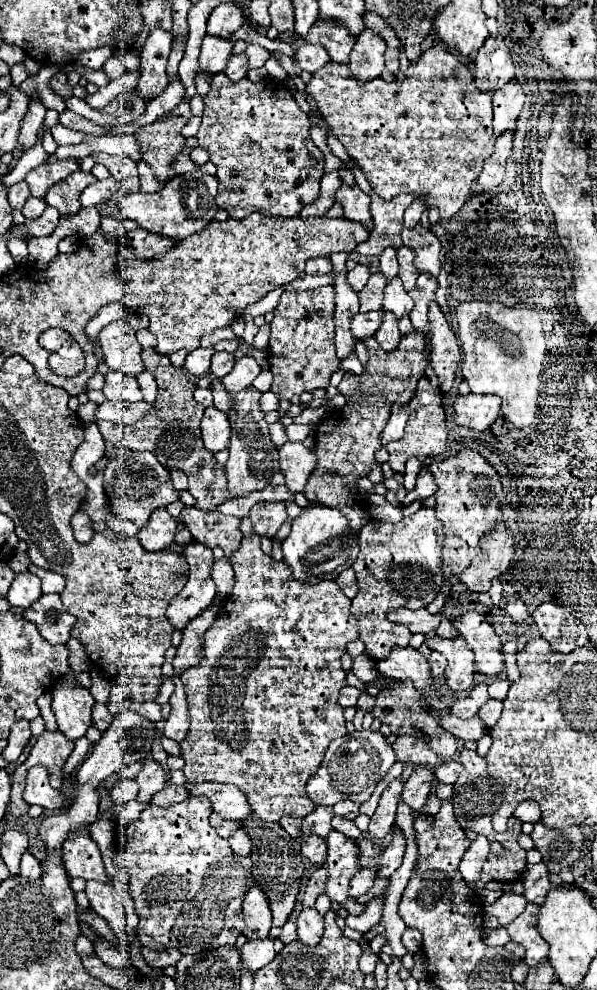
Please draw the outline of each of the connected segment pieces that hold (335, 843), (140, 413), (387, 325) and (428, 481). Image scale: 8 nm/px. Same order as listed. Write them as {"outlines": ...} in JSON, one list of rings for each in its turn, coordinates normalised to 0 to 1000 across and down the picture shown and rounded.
{"outlines":[[[[553,839],[549,843],[549,868],[546,868],[546,878],[553,880],[553,888],[546,890],[546,904],[573,914],[580,910],[590,910],[583,904],[586,898],[586,888],[603,880],[600,872],[600,852],[566,839]]],[[[178,405],[171,409],[164,409],[161,413],[161,425],[168,423],[181,423],[191,427],[208,427],[208,429],[221,429],[231,423],[238,423],[248,415],[251,415],[251,407],[245,405],[231,405],[231,407],[208,407],[208,405]]],[[[643,316],[643,324],[630,336],[630,342],[643,355],[660,355],[670,346],[670,332],[667,332],[667,322],[660,316]]],[[[707,472],[704,474],[704,478],[700,478],[700,484],[697,484],[697,492],[680,500],[680,506],[677,508],[690,508],[693,504],[714,504],[714,502],[720,502],[720,500],[727,500],[730,498],[730,486],[727,486],[727,482],[720,480],[720,476],[717,476],[717,472]]]]}

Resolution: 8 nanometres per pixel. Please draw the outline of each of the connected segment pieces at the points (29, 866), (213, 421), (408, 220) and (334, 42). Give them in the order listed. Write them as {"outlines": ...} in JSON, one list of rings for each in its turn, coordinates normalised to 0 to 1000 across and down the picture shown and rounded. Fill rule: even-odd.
{"outlines":[[[[40,862],[40,864],[37,864],[34,878],[37,878],[34,884],[37,884],[37,886],[47,886],[47,888],[64,888],[64,886],[74,882],[70,872],[67,872],[60,866],[54,866],[50,862]]],[[[348,411],[338,421],[338,443],[345,454],[365,458],[382,452],[385,445],[385,427],[379,417],[365,415],[362,411]]],[[[697,201],[697,203],[680,211],[680,215],[677,215],[677,227],[680,227],[680,229],[693,229],[693,227],[704,223],[710,211],[714,211],[714,207],[710,207],[704,201]]],[[[529,19],[529,23],[519,27],[513,41],[539,45],[553,54],[556,62],[583,64],[596,37],[586,35],[586,31],[580,27],[573,27],[570,21]]]]}

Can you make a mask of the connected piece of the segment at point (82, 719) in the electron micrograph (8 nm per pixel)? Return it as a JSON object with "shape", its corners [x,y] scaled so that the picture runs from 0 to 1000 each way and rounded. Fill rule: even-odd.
{"shape":[[[90,694],[87,696],[87,720],[97,728],[97,738],[117,748],[144,742],[154,732],[151,714],[157,704],[141,694]]]}

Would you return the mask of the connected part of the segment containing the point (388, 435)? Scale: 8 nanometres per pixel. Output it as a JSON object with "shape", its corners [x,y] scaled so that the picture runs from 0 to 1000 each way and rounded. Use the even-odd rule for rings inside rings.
{"shape":[[[670,411],[667,415],[657,415],[657,419],[653,419],[653,423],[638,437],[640,449],[645,451],[653,445],[667,445],[670,441],[675,441],[680,423],[683,423],[683,417],[677,411]]]}

